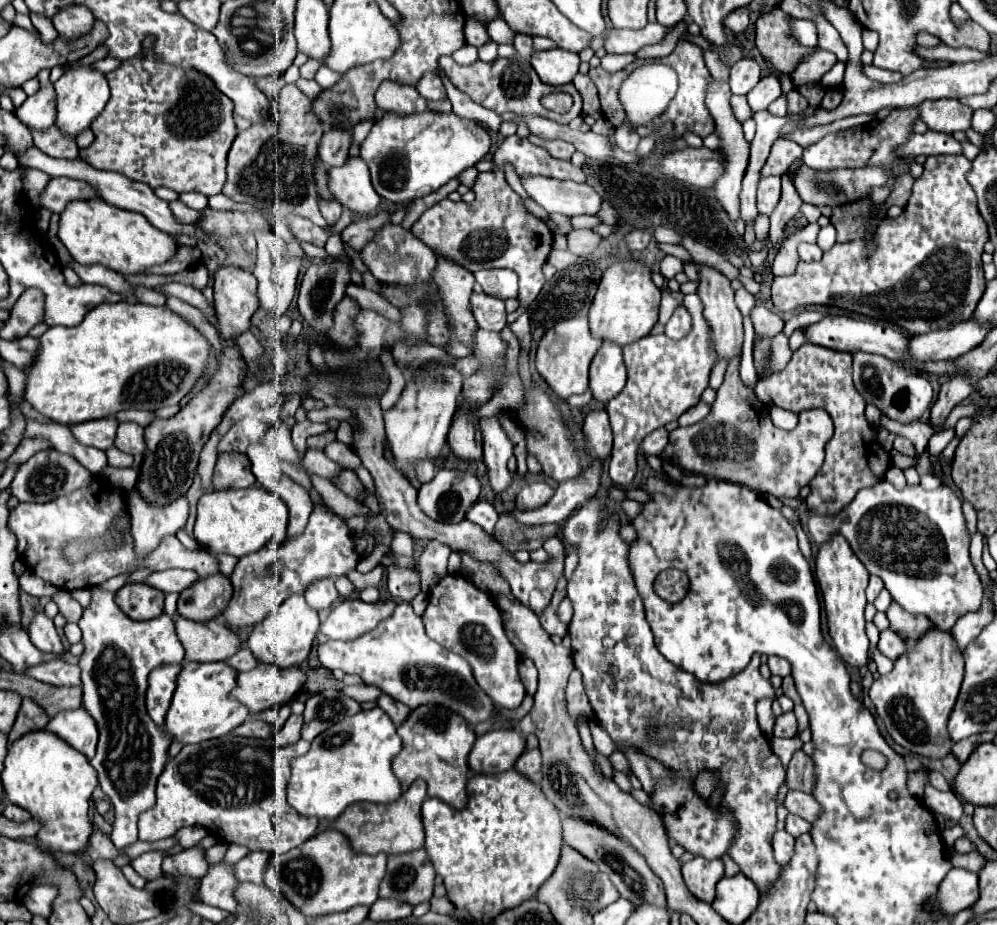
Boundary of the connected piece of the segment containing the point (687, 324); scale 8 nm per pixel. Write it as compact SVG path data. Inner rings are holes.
M679 306L673 314L673 318L667 322L665 326L665 334L673 340L681 340L683 336L687 336L691 332L691 316L685 310L685 306Z

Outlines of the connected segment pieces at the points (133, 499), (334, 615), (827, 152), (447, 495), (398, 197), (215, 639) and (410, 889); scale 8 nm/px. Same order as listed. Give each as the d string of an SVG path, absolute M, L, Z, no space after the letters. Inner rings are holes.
M135 488L127 494L127 506L131 514L135 552L139 556L145 556L153 548L157 548L163 536L175 534L181 526L185 526L189 512L189 504L185 498L175 500L175 504L167 504L167 508L159 508L155 504L143 502Z
M345 598L331 608L327 620L321 622L319 632L329 640L355 640L387 618L393 608L393 600L365 604L361 598Z
M897 108L893 110L883 122L873 120L871 124L863 124L857 128L849 128L843 132L827 134L823 140L807 146L803 150L803 162L815 170L833 170L833 168L861 168L869 164L881 164L885 168L891 166L891 162L897 158L895 148L903 144L903 140L909 138L911 124L919 118L919 114L913 108Z
M439 470L435 478L419 488L417 504L433 520L457 524L477 502L481 482L467 472Z
M423 112L423 114L413 114L413 116L399 116L399 114L383 114L379 122L373 124L369 136L361 144L361 160L369 166L371 172L371 182L375 192L381 198L387 198L395 204L405 204L415 198L427 196L447 184L449 180L457 178L463 170L475 166L479 160L485 158L485 154L491 148L491 136L489 132L473 122L465 120L451 114L437 114L437 112Z
M179 616L175 620L175 632L185 648L185 660L219 662L233 656L241 648L239 638L215 620L191 622Z
M425 848L389 856L387 874L379 886L379 896L397 898L415 906L431 900L435 876L435 868Z

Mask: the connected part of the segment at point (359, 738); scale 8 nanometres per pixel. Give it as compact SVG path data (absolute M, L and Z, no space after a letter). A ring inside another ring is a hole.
M381 708L361 710L321 732L307 754L291 760L287 800L301 816L337 820L353 802L395 802L401 784L393 776L391 764L401 752L401 738L395 724Z

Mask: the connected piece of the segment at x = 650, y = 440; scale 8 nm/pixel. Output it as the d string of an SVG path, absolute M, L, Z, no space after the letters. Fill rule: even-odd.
M657 428L655 432L651 432L643 438L641 450L645 456L651 456L651 454L659 456L663 452L663 448L667 446L667 442L669 442L669 432L665 428Z

